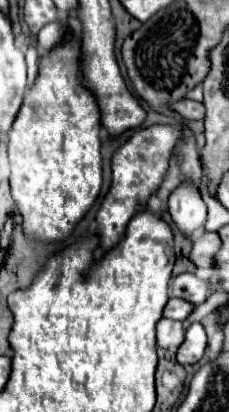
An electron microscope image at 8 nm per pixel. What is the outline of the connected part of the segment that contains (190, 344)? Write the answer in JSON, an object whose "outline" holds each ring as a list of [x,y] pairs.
{"outline":[[[192,323],[188,329],[186,329],[186,337],[184,337],[184,343],[178,347],[178,353],[176,353],[176,359],[180,365],[186,365],[186,363],[198,363],[204,355],[204,349],[208,345],[208,339],[206,339],[206,331],[200,323]]]}

